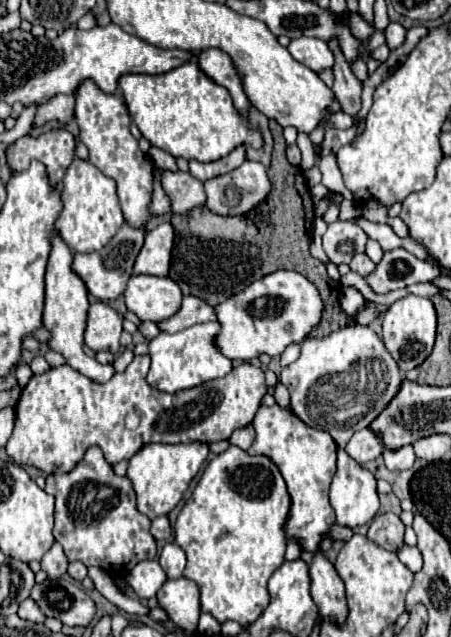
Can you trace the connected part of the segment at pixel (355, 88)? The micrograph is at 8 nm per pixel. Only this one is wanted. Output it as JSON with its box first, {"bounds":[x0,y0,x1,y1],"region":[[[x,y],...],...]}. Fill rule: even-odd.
{"bounds":[327,42,361,116],"region":[[[335,42],[327,44],[331,50],[335,50],[335,84],[331,86],[333,98],[339,102],[341,112],[355,116],[361,110],[361,80],[351,72],[349,62],[343,58],[343,54],[339,54],[339,46],[335,46]]]}

